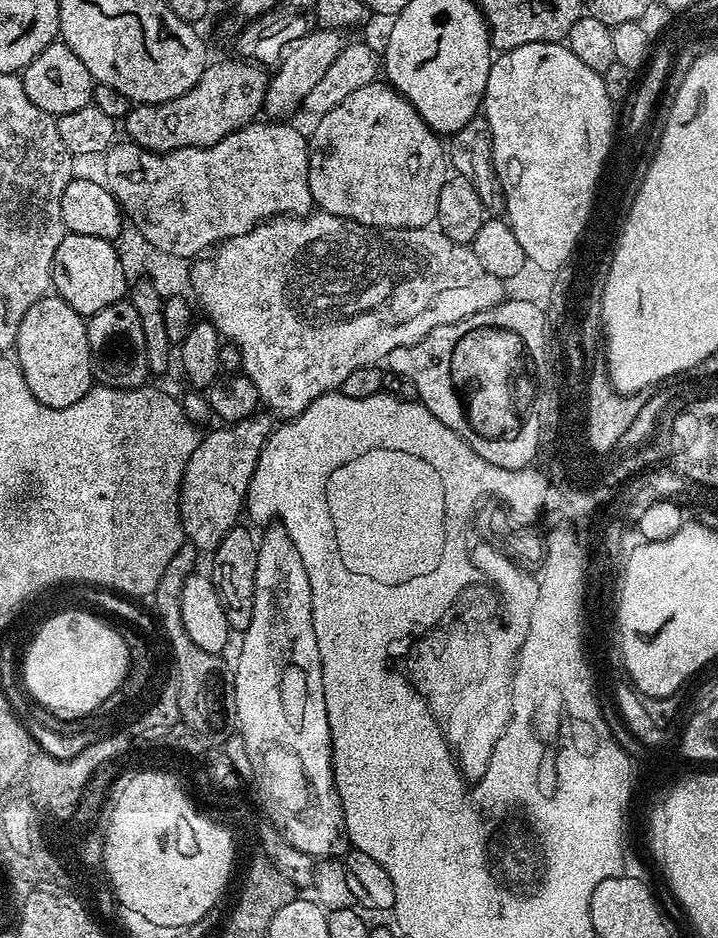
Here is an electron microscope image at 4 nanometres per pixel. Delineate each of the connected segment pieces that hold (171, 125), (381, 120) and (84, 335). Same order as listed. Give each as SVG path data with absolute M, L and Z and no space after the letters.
M235 59L209 63L196 85L178 98L170 98L170 102L129 107L128 115L122 121L122 128L128 131L127 139L151 152L205 148L253 123L262 112L266 72L255 62Z
M375 82L362 86L334 106L332 110L315 121L316 129L310 132L308 141L308 181L310 182L310 194L312 203L319 211L329 212L335 216L341 216L347 220L352 220L355 224L364 224L367 228L427 228L435 221L438 210L438 194L442 194L444 181L450 175L450 160L446 155L446 144L441 137L428 125L418 114L418 110L413 106L403 94L397 92L391 84L387 82Z
M55 294L43 296L22 317L22 324L18 326L18 334L14 345L14 359L20 365L22 374L28 373L25 380L45 402L73 406L78 398L86 395L94 386L92 375L92 355L88 341L88 326L85 317L79 316L62 297Z

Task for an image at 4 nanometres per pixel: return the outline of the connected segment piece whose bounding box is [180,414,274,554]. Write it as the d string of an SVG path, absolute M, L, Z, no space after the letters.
M257 414L216 427L220 428L214 429L209 436L207 433L194 454L190 454L180 483L180 526L187 543L205 554L215 552L224 535L237 527L239 520L236 519L244 508L248 487L253 487L254 470L265 439L274 431L274 420L271 415Z

